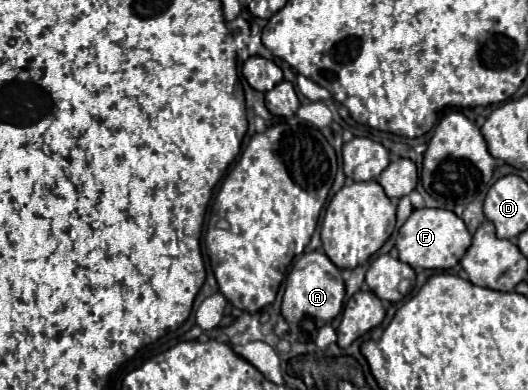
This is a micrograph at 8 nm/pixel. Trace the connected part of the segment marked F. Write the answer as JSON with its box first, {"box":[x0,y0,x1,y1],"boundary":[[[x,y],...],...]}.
{"box":[396,208,472,270],"boundary":[[[420,208],[410,214],[404,226],[398,230],[396,248],[400,252],[400,260],[412,268],[426,268],[426,270],[450,270],[454,268],[460,258],[466,254],[472,236],[466,224],[450,210],[440,208]]]}

